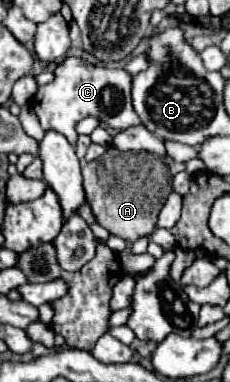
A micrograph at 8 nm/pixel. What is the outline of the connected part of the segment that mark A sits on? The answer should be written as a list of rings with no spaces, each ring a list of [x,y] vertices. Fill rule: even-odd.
[[[108,147],[100,159],[94,159],[82,167],[82,177],[86,199],[96,221],[112,235],[130,243],[140,237],[148,237],[156,229],[156,217],[166,197],[172,193],[172,175],[168,165],[160,155],[148,151],[122,153],[116,147]]]

